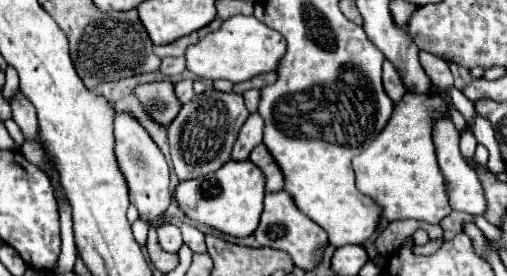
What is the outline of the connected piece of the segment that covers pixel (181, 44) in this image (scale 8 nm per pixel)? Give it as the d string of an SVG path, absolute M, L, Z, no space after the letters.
M215 18L209 26L197 30L197 32L193 32L193 34L187 34L187 36L179 38L179 40L175 40L175 42L171 42L171 44L165 44L165 46L155 46L155 54L157 54L159 58L165 58L165 56L183 56L185 50L187 50L191 44L197 44L197 42L199 42L201 38L205 38L209 32L215 32L215 30L221 26L221 22L223 22L221 18Z

